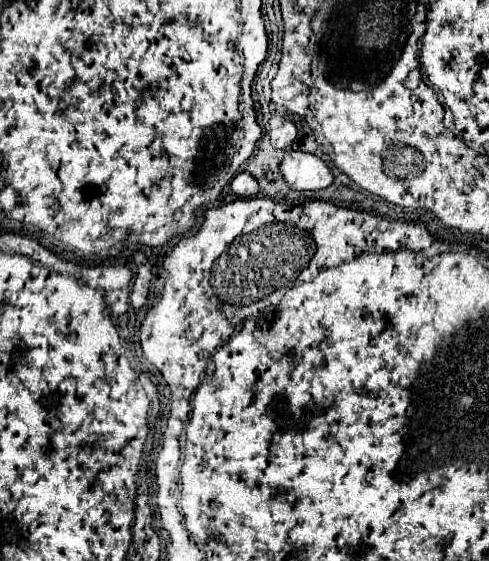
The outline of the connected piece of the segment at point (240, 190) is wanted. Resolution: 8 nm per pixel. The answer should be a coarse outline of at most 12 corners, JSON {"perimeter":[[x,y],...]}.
{"perimeter":[[247,171],[237,173],[229,187],[237,197],[255,197],[259,187]]}

